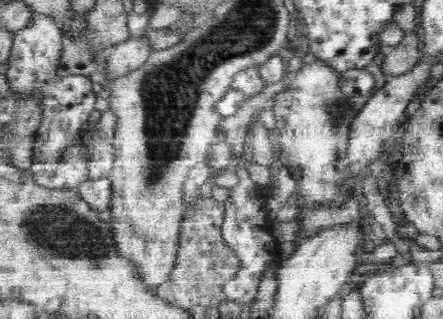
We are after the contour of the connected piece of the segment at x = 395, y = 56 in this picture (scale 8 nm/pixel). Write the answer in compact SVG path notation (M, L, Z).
M416 31L407 33L398 45L387 51L381 72L388 80L390 77L413 70L419 59L419 39Z

